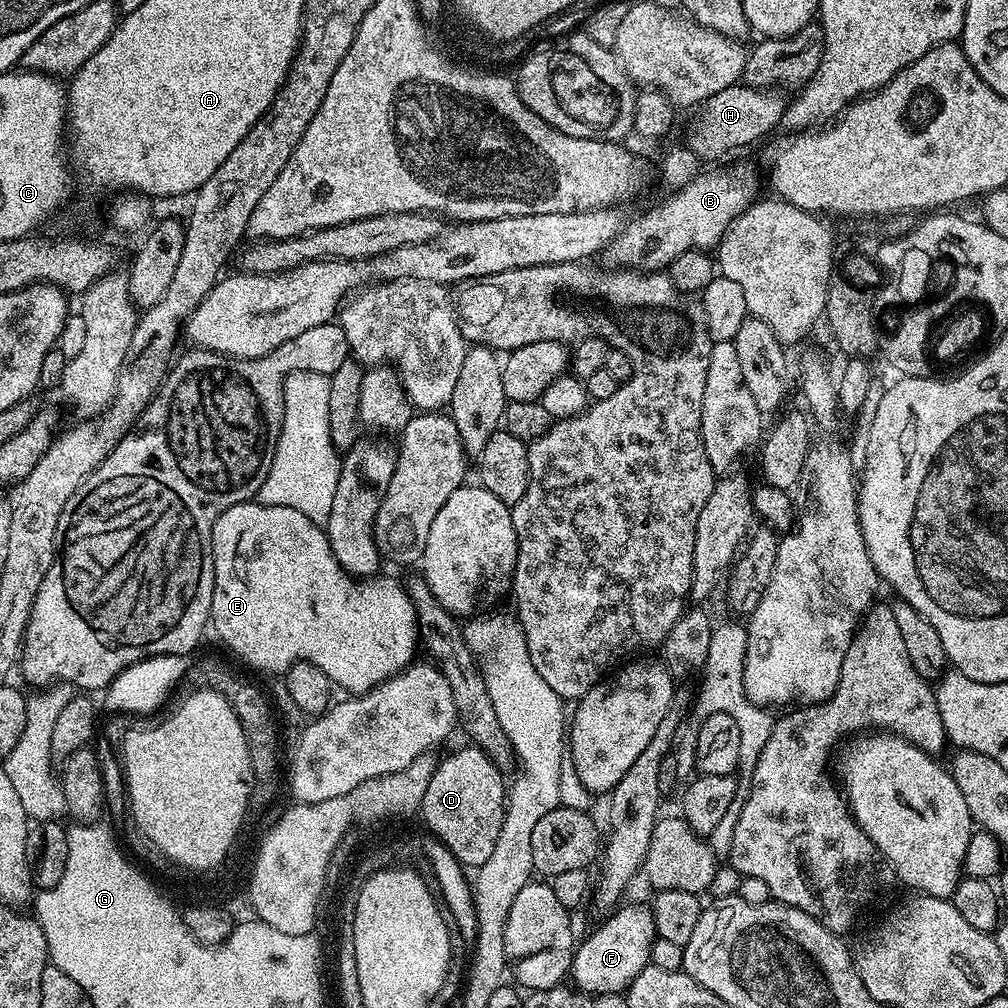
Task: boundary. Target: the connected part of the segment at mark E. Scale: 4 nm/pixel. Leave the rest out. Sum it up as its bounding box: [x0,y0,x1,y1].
[211,502,420,694]

